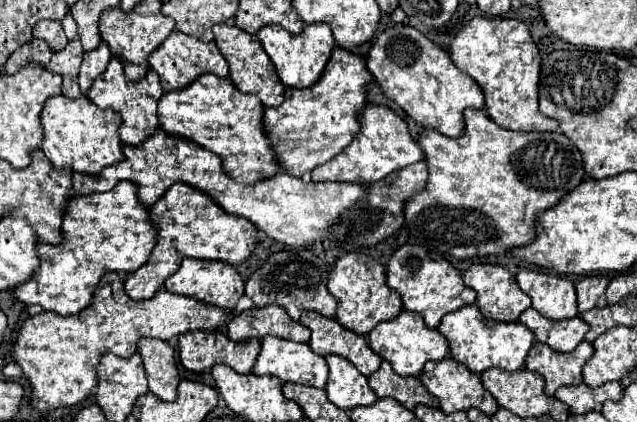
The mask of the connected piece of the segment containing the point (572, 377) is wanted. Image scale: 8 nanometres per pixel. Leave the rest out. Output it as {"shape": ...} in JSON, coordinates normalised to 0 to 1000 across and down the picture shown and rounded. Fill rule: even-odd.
{"shape":[[[912,808],[909,822],[896,836],[874,836],[856,813],[837,813],[824,870],[856,893],[856,931],[871,936],[881,912],[909,912],[915,908],[915,865],[931,846],[934,822],[922,808]]]}

